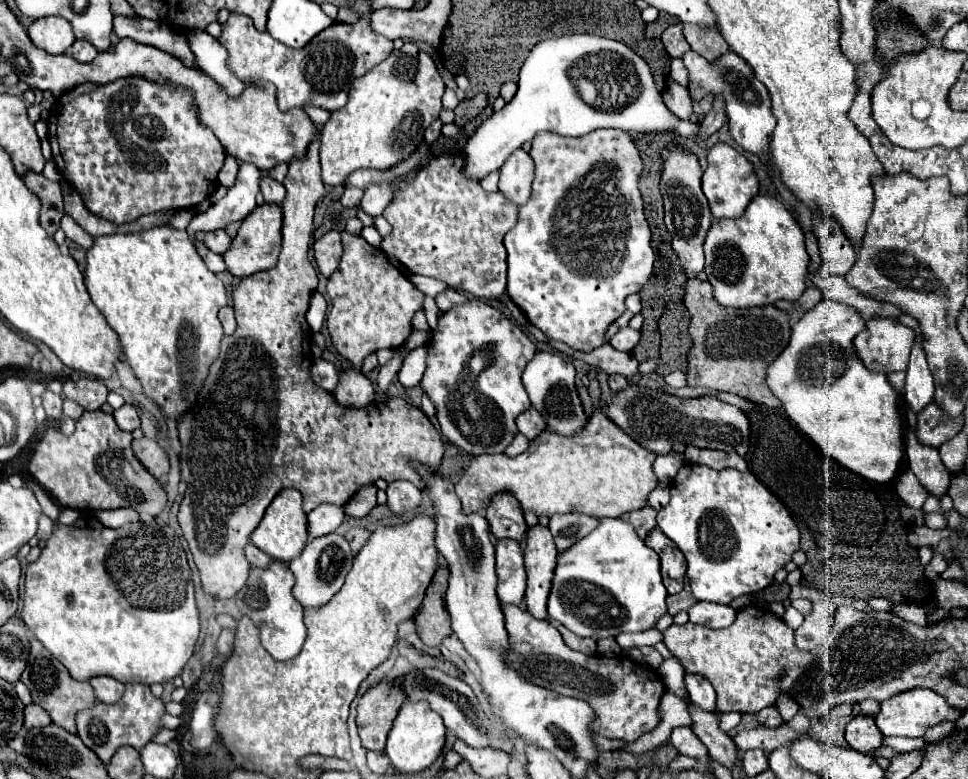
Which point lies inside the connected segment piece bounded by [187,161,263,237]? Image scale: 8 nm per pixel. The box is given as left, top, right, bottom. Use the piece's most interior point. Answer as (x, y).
(240, 201)

